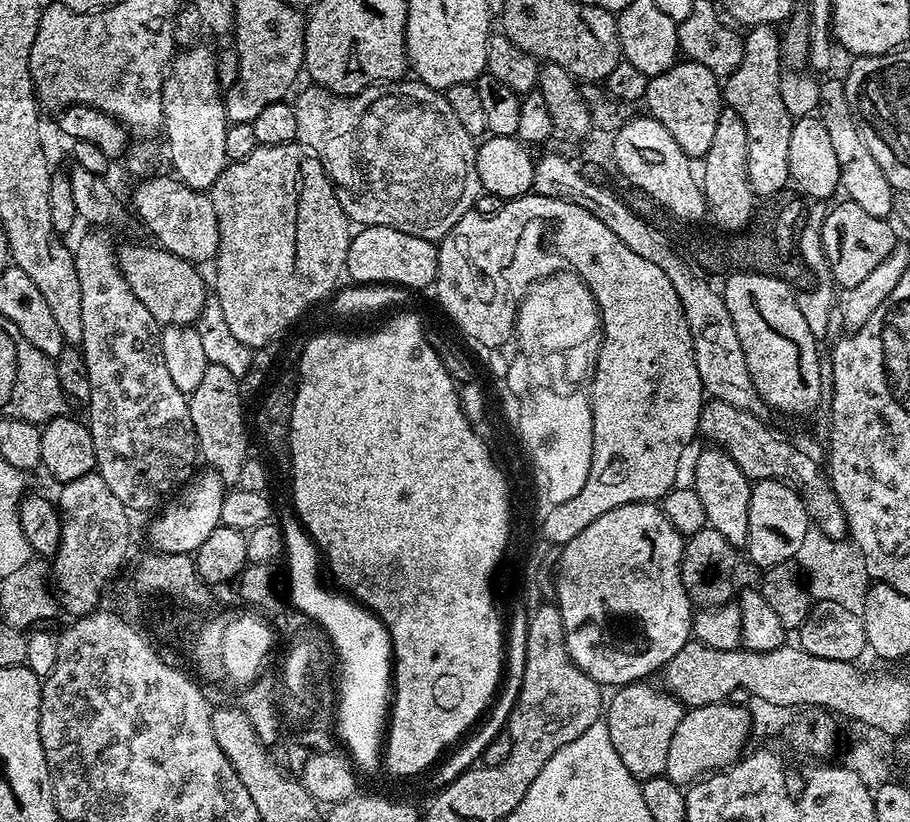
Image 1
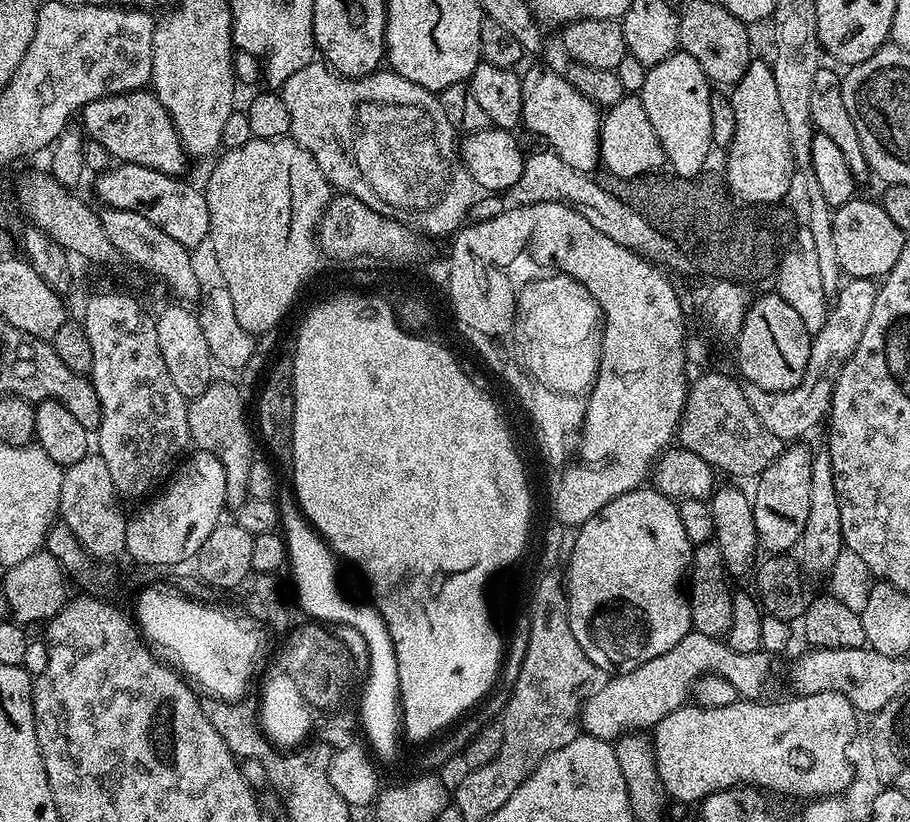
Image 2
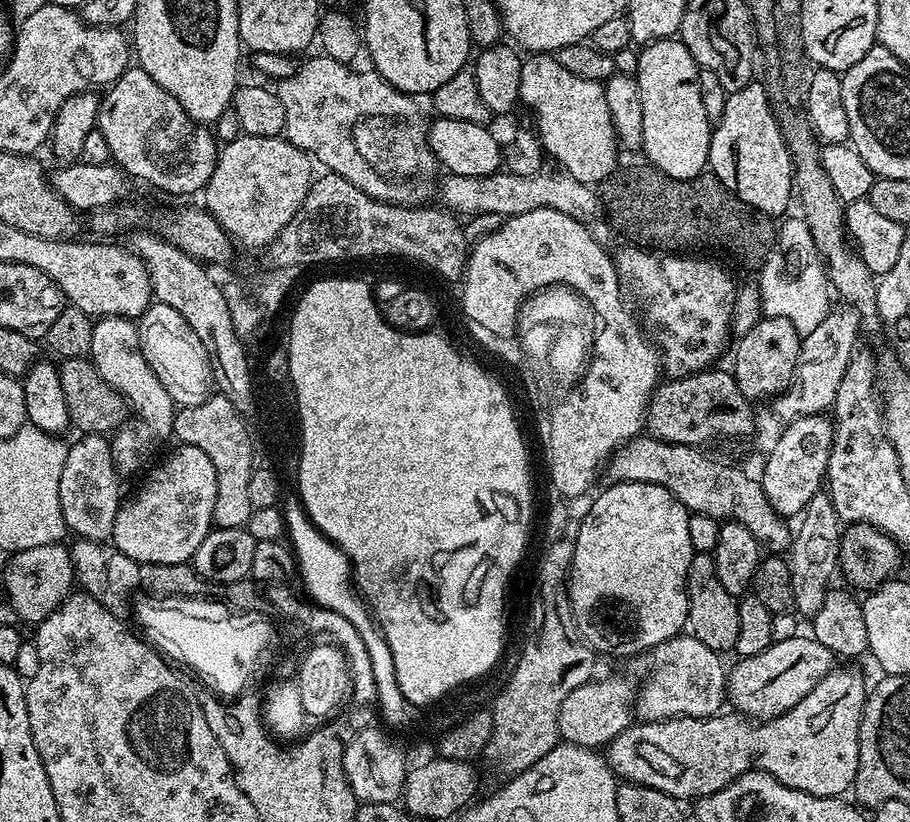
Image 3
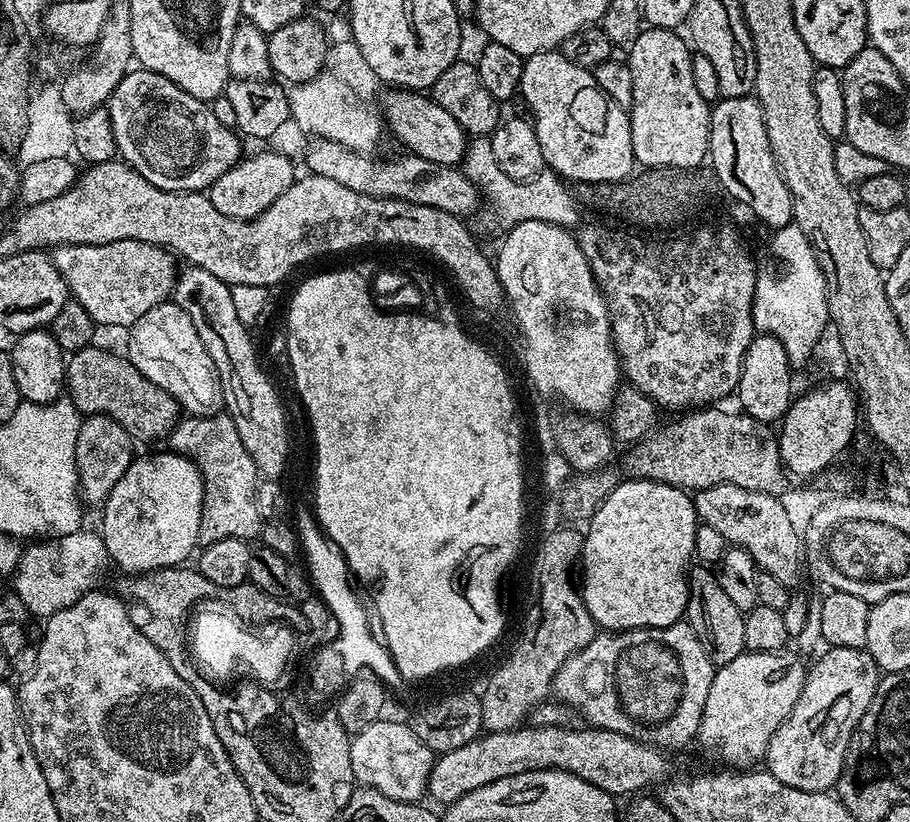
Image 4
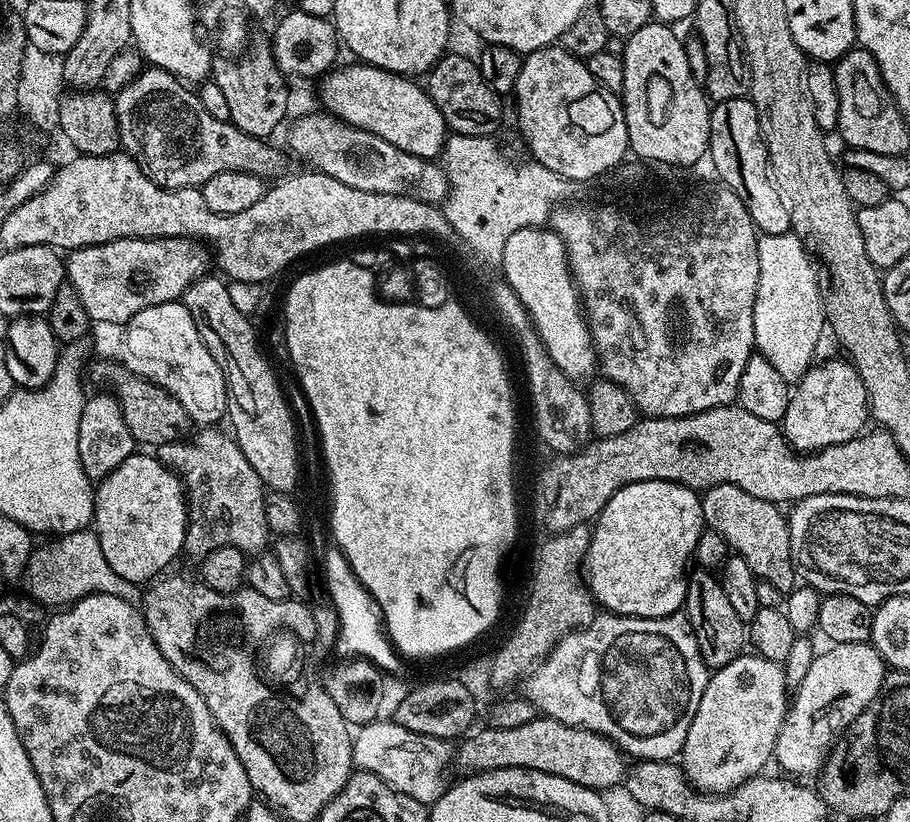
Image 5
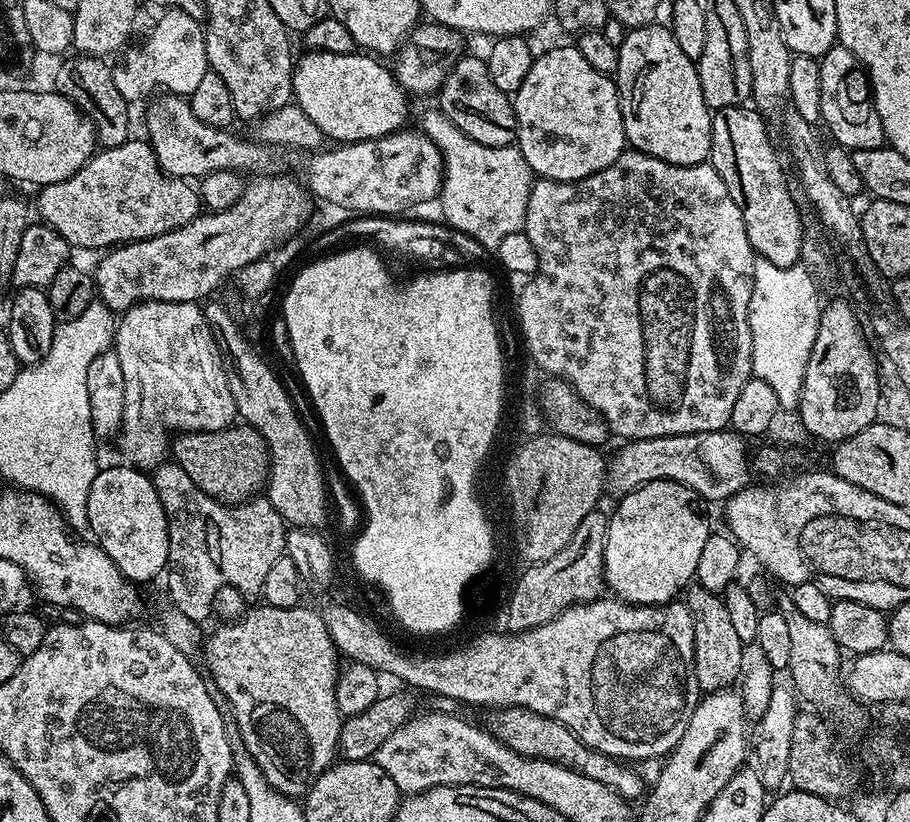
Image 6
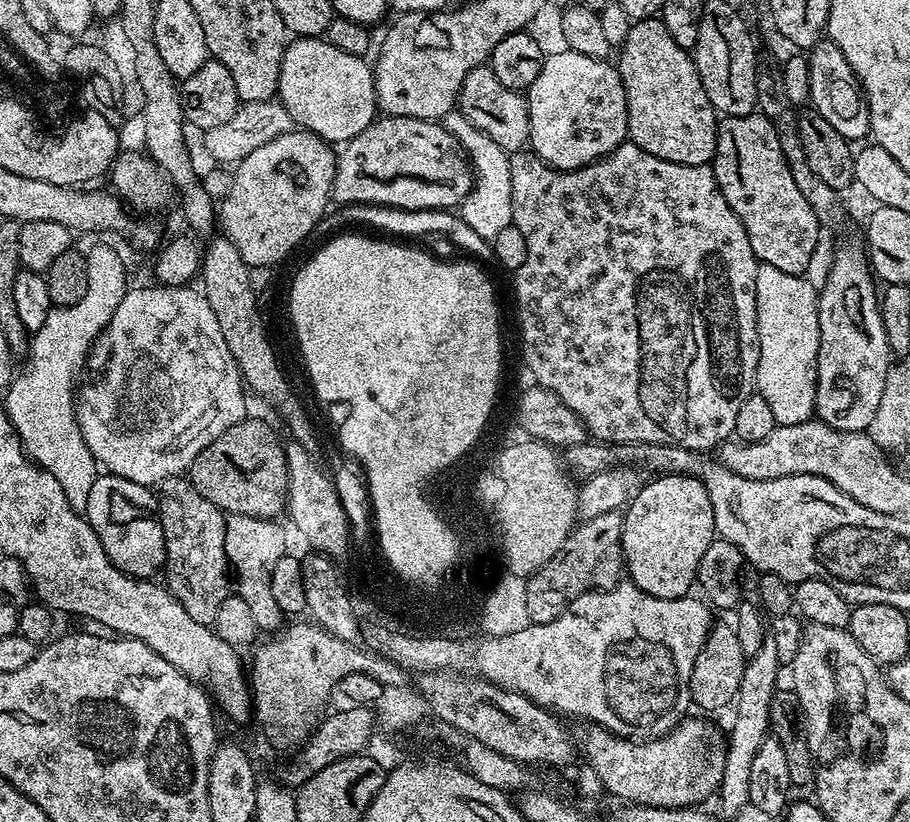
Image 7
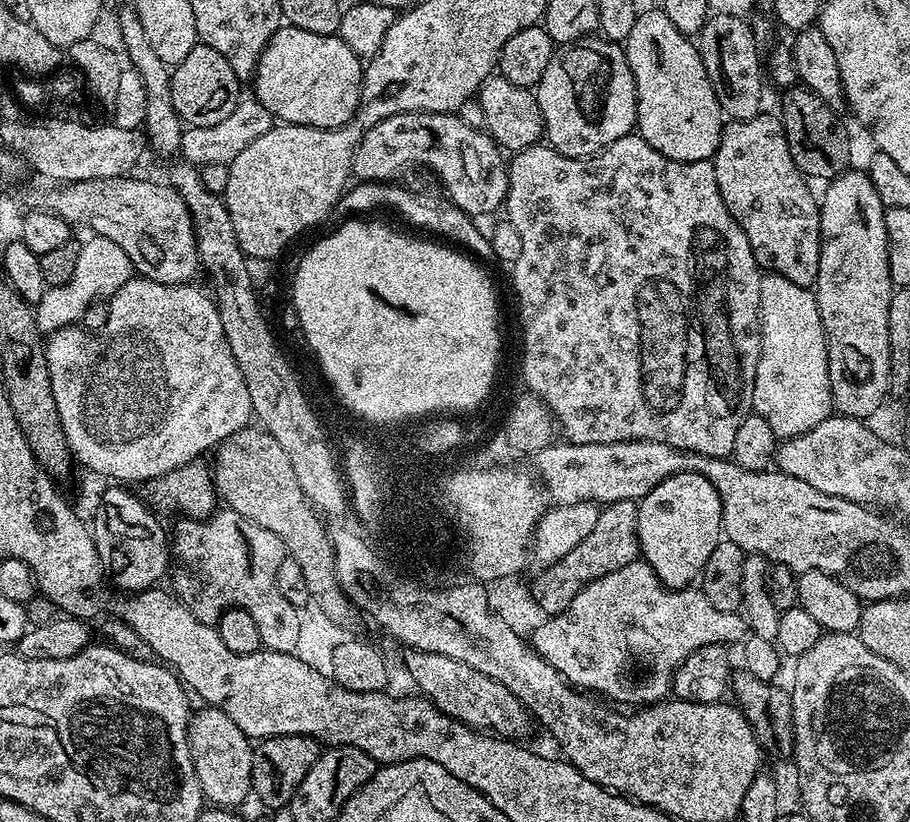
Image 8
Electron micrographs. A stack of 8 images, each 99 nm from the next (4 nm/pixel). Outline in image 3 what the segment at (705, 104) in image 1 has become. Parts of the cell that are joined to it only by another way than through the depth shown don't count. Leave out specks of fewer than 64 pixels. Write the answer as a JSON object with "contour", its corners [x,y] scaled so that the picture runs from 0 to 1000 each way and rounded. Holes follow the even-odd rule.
{"contour":[[[746,46],[720,49],[716,54],[707,55],[702,66],[698,95],[705,114],[705,185],[712,189],[711,198],[736,217],[757,219],[770,213],[778,204],[784,152],[776,144],[776,134],[771,129],[769,83],[765,72],[758,66],[758,61],[754,61]]]}

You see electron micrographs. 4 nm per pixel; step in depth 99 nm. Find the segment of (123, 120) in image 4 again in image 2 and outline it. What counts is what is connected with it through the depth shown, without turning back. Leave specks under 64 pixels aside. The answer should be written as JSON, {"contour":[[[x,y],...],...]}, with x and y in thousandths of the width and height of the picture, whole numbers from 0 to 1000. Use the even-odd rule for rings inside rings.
{"contour":[[[155,109],[135,112],[129,117],[113,117],[88,133],[86,146],[89,146],[87,150],[90,152],[93,167],[103,173],[112,173],[112,178],[116,178],[120,191],[137,200],[160,202],[184,214],[203,213],[202,179],[182,129],[174,124],[170,112]]]}

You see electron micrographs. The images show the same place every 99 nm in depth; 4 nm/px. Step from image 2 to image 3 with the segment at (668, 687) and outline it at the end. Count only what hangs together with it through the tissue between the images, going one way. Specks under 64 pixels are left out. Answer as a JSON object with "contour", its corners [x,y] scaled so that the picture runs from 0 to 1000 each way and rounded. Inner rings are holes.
{"contour":[[[668,822],[665,827],[652,825],[646,831],[626,839],[613,864],[613,888],[621,905],[652,912],[663,911],[671,900],[679,898],[684,888],[697,880],[697,837],[681,822]]]}

